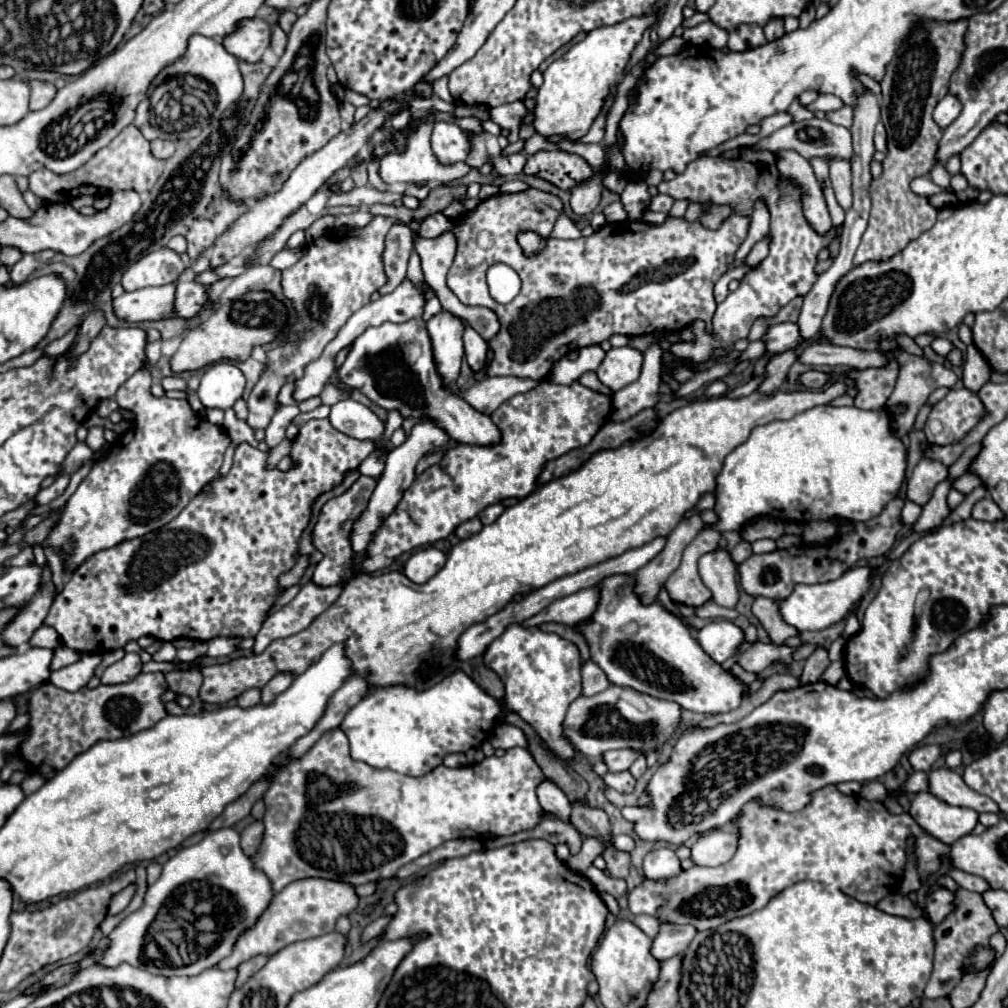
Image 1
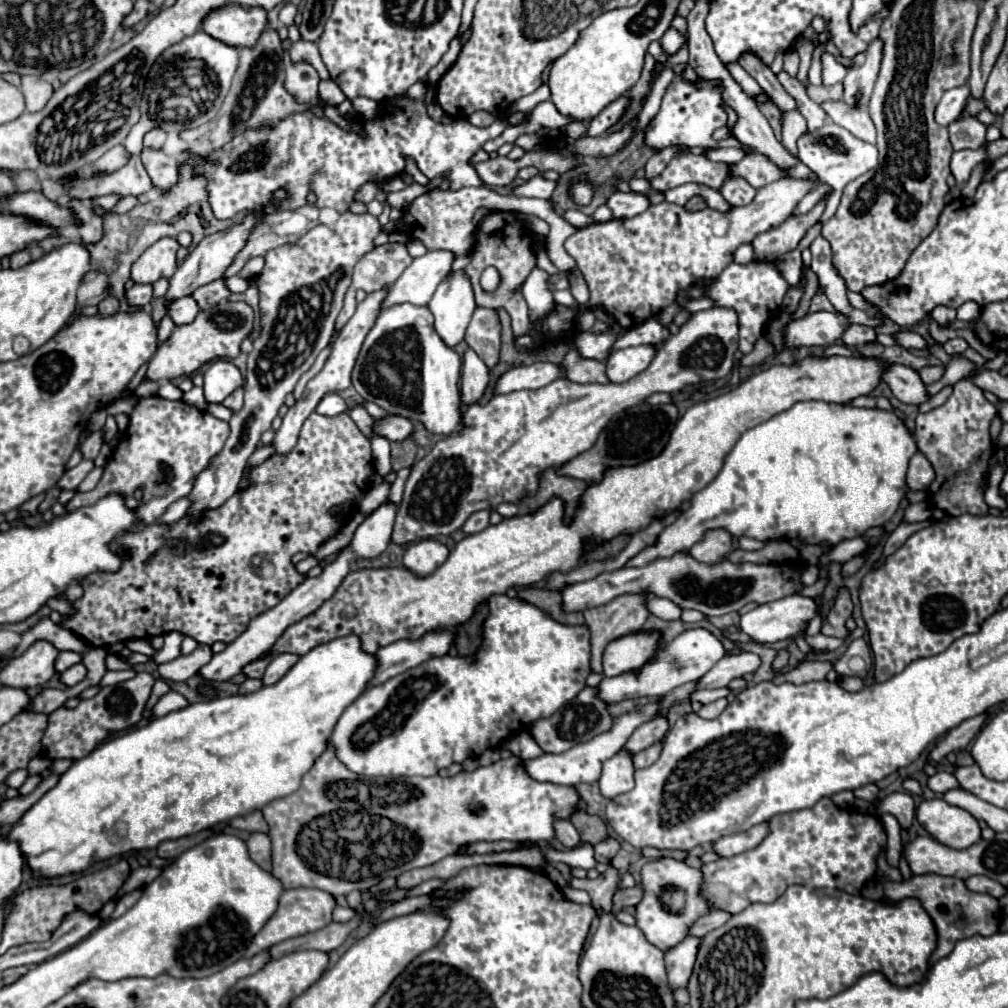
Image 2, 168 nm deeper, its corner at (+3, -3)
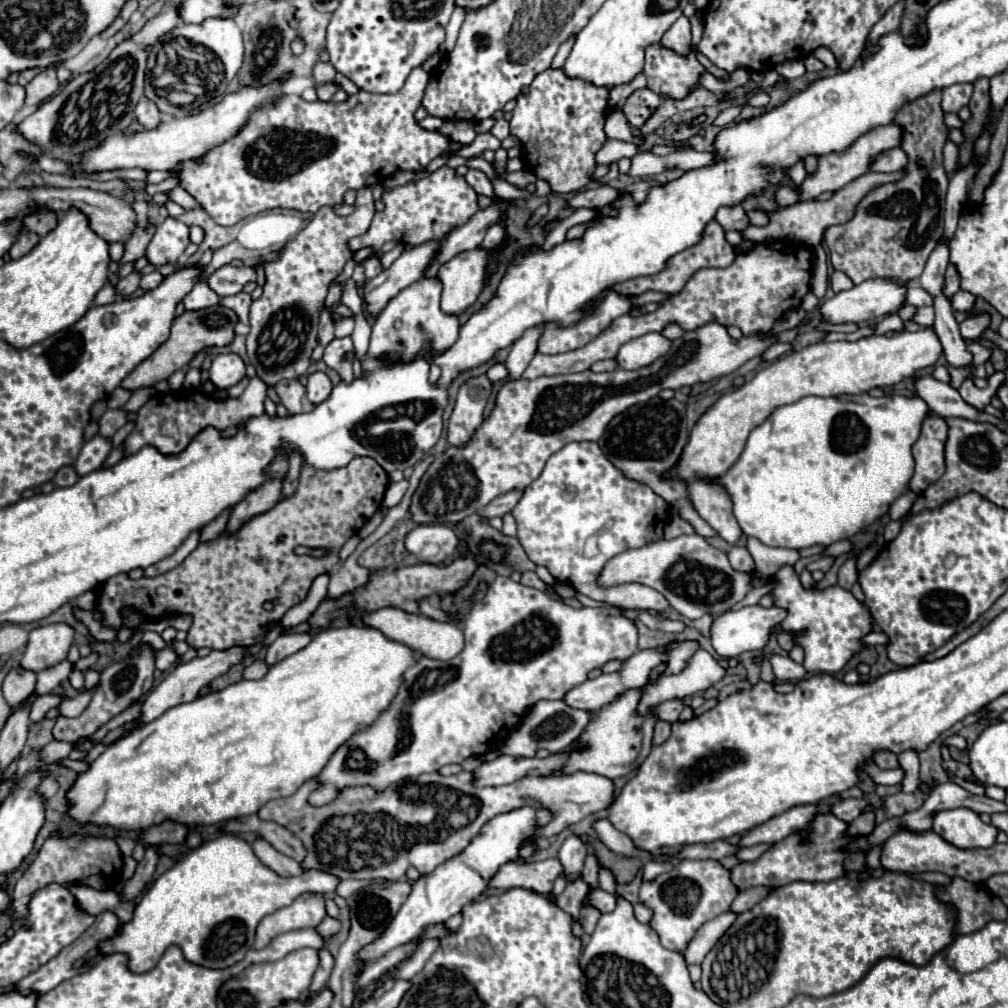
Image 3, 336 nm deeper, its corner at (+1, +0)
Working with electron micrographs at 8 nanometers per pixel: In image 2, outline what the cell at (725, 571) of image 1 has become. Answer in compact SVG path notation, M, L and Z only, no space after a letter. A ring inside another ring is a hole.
M710 530L688 552L698 562L704 562L704 564L720 564L720 562L726 560L730 548L732 548L732 536L726 530Z

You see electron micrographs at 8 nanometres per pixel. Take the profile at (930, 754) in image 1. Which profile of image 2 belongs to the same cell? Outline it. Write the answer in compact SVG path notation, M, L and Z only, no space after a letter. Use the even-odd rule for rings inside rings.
M980 714L980 716L974 716L974 718L968 718L964 720L962 724L958 724L956 728L952 728L928 754L928 760L930 762L940 762L942 758L946 758L950 752L958 752L958 750L964 750L964 746L978 734L978 730L982 728L986 720L986 714Z

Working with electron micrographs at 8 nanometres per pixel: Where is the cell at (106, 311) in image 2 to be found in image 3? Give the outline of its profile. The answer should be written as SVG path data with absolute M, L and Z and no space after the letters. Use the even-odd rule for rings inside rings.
M132 271L128 277L122 277L122 279L118 281L118 295L124 295L124 297L132 295L132 293L138 289L140 279L142 279L142 275L140 275L138 271Z

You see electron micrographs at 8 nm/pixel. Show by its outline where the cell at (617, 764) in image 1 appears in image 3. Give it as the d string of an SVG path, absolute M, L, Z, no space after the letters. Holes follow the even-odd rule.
M670 699L666 703L660 703L658 705L658 719L674 723L674 721L678 721L678 715L682 709L684 709L684 699Z

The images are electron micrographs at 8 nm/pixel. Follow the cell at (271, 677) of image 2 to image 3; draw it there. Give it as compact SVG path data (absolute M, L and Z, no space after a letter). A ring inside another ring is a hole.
M290 633L290 635L280 635L270 647L268 647L268 653L266 653L266 663L268 665L274 665L278 661L282 661L284 657L300 651L302 647L306 647L310 643L312 635L310 633Z

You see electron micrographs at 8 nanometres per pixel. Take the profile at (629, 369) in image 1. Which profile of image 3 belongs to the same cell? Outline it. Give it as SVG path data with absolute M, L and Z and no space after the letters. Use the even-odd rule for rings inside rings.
M646 333L624 343L616 355L616 361L622 369L640 369L666 355L670 343L672 341L666 339L662 333Z

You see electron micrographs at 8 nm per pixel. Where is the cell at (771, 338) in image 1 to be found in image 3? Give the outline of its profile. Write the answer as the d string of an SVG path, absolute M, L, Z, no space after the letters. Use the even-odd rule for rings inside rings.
M868 279L866 283L854 285L848 291L836 293L832 299L826 299L820 305L820 313L824 319L828 319L830 323L866 323L866 321L876 321L884 315L890 315L894 311L898 311L904 301L906 301L906 289L908 283L900 281L900 279Z

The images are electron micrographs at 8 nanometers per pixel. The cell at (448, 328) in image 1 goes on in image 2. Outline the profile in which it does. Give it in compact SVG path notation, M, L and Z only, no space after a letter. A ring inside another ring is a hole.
M464 272L452 274L436 288L428 302L428 310L432 312L434 328L446 346L456 348L464 340L474 308L474 292Z

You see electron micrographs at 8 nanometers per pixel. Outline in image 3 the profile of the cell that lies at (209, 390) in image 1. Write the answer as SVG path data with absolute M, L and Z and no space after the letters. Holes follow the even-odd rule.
M220 353L214 357L210 367L210 381L218 389L228 389L236 385L246 375L244 361L236 353Z

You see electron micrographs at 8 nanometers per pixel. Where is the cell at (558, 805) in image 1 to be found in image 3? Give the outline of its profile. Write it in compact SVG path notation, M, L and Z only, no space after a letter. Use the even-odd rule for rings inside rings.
M568 837L558 853L558 859L562 863L562 875L566 881L576 881L582 873L582 863L586 859L586 847L578 837Z

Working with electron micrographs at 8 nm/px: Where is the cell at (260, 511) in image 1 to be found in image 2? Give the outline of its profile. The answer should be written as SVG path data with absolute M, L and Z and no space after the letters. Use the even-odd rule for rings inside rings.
M312 412L302 426L296 446L284 454L284 458L272 454L262 464L250 468L248 486L228 498L220 510L212 510L208 518L200 518L200 522L180 518L174 524L154 522L136 530L136 534L128 534L128 538L124 538L128 562L124 562L116 574L90 574L84 578L84 594L72 602L74 614L62 616L60 626L96 648L134 638L148 640L168 632L192 636L198 644L234 642L248 628L252 618L264 614L264 610L270 610L276 602L282 602L304 580L304 576L296 572L292 556L298 552L314 554L336 534L342 516L332 518L330 508L360 500L370 488L368 476L372 472L374 458L370 442L352 418L348 414L328 418Z

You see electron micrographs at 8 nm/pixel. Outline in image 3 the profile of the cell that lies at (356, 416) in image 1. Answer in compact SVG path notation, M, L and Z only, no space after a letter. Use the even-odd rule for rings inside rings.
M314 371L308 375L306 379L306 399L310 399L310 403L320 403L324 401L332 391L332 381L326 377L326 373L322 371Z

